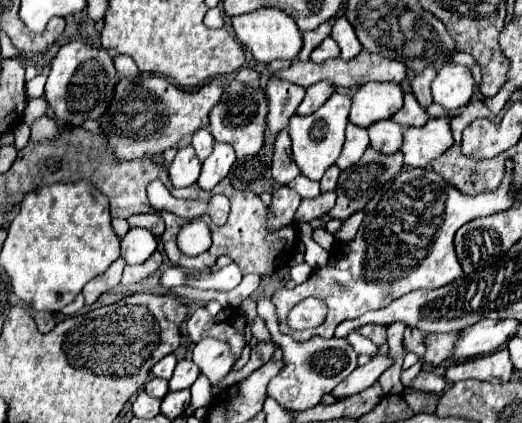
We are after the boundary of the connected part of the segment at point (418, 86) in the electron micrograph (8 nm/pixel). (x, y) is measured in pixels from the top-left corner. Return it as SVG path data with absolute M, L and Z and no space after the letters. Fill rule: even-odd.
M427 65L421 73L413 75L413 79L411 79L411 93L415 95L415 99L419 101L421 107L431 105L431 81L435 75L437 75L435 67Z

